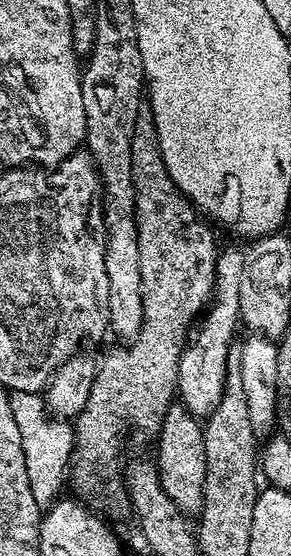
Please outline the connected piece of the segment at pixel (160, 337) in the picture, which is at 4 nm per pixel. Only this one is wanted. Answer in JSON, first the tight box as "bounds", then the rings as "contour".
{"bounds":[70,104,218,507],"contour":[[[147,104],[140,105],[138,108],[138,120],[134,120],[134,140],[130,140],[130,160],[134,164],[134,188],[136,189],[136,212],[134,217],[136,219],[136,239],[138,240],[138,268],[142,272],[144,323],[136,338],[131,339],[127,344],[120,344],[117,350],[112,350],[104,359],[102,357],[99,359],[96,367],[96,379],[90,388],[90,396],[86,400],[86,408],[82,408],[82,412],[77,414],[74,419],[75,446],[70,463],[70,486],[72,484],[73,488],[76,489],[75,497],[79,501],[91,504],[93,507],[104,506],[108,501],[114,501],[119,494],[121,496],[125,493],[125,484],[122,477],[122,459],[120,460],[120,457],[124,454],[124,445],[127,444],[128,437],[131,434],[141,434],[142,437],[152,440],[159,435],[162,428],[162,420],[166,416],[168,409],[174,405],[174,399],[177,397],[176,381],[178,380],[180,357],[190,337],[190,331],[193,329],[194,323],[203,315],[206,307],[212,301],[212,289],[216,283],[218,245],[216,246],[215,240],[212,239],[212,232],[208,228],[209,223],[201,217],[196,207],[192,205],[191,200],[178,189],[174,184],[174,180],[170,180],[170,172],[166,172],[166,164],[162,160],[162,148],[158,144],[158,128],[152,119],[152,110]]]}

